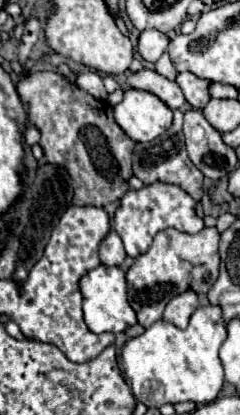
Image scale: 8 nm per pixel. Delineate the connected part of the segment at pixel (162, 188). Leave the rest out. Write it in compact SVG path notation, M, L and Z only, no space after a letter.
M149 184L143 186L141 190L127 190L125 196L121 198L121 206L115 212L115 232L121 236L125 250L131 258L137 258L145 254L155 238L157 232L167 230L167 228L177 228L187 234L197 234L203 230L203 220L195 214L195 200L183 190L177 188L175 184Z

